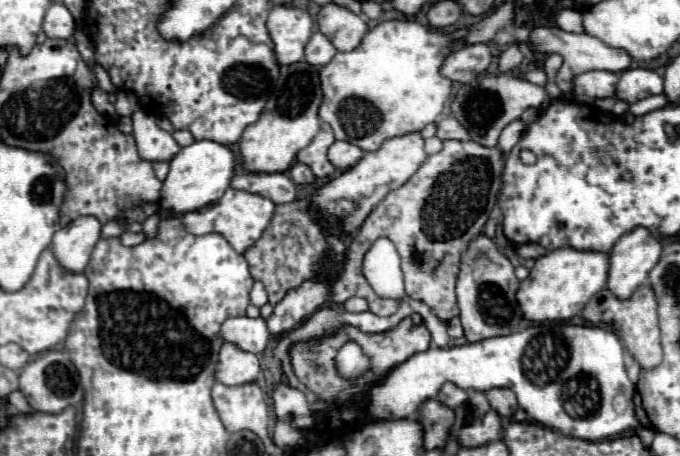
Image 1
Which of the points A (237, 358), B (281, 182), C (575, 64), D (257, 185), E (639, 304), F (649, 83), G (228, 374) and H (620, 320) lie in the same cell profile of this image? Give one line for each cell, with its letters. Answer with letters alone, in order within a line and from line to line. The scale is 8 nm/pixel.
A G
B D
C
E H
F

